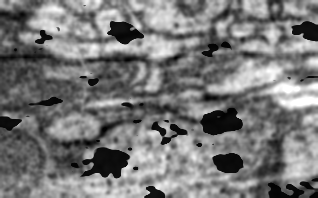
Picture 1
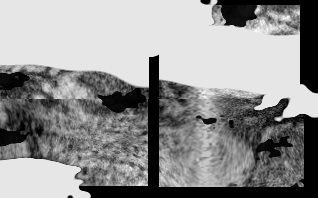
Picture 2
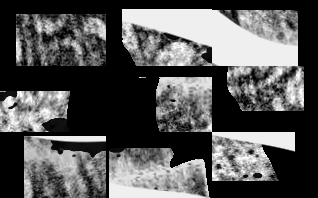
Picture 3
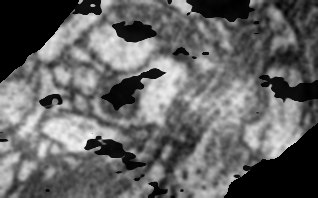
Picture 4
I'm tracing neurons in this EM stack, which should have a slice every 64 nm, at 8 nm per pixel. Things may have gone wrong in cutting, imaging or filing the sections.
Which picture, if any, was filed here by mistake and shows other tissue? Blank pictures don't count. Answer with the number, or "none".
none

